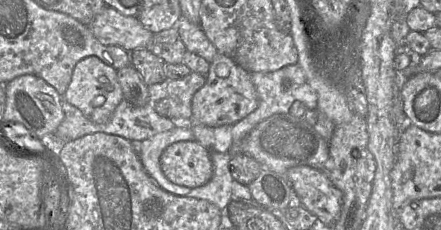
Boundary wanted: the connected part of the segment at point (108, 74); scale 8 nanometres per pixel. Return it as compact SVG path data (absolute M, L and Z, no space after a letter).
M96 56L83 58L75 65L71 81L63 97L71 105L77 107L90 121L97 124L106 123L112 118L116 107L123 100L117 70Z

